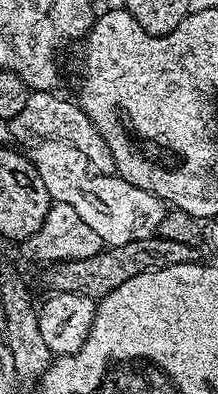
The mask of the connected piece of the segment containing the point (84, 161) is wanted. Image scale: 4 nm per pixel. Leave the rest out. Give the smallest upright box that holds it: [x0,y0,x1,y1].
[27,140,167,248]

